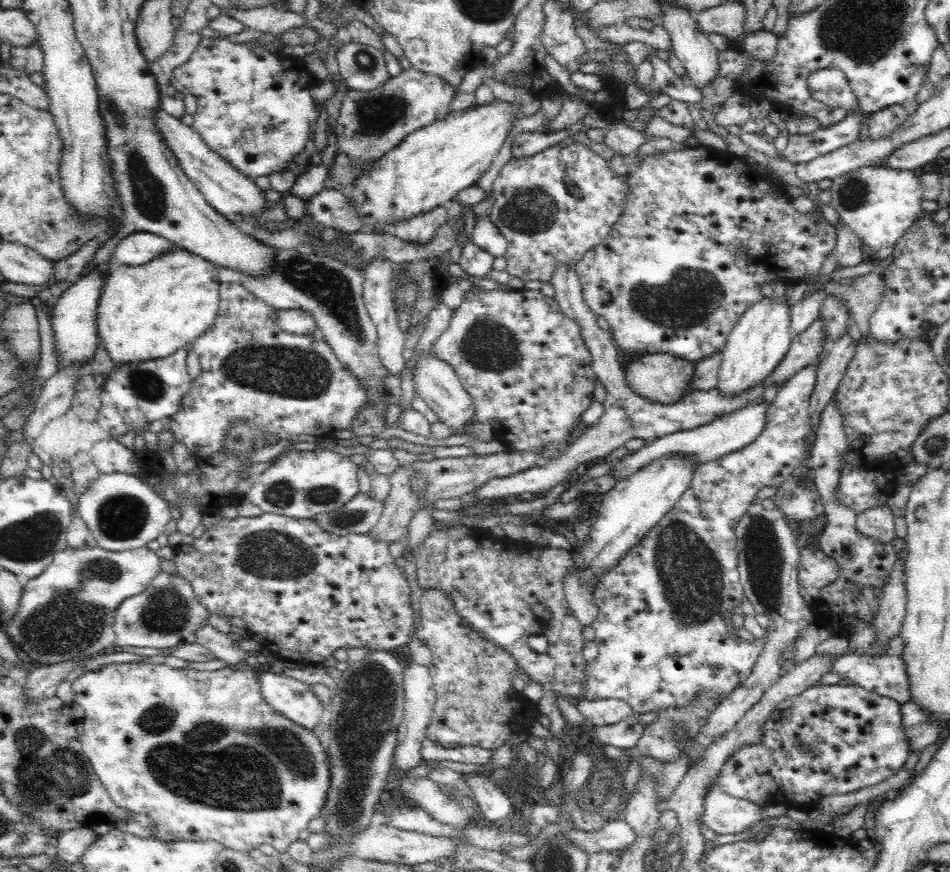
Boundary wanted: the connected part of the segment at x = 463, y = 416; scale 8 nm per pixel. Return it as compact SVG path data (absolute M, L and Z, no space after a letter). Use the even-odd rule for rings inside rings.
M431 351L426 352L418 362L416 362L416 370L414 370L414 387L416 395L420 395L420 399L438 415L439 423L444 424L447 430L455 431L455 434L468 434L466 426L476 423L473 420L474 403L468 392L464 390L460 380L457 378L455 371L448 365L448 362L435 358Z

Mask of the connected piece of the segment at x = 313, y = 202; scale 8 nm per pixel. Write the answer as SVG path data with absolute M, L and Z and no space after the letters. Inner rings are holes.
M342 189L318 192L305 200L305 210L325 228L348 234L362 229L362 219Z

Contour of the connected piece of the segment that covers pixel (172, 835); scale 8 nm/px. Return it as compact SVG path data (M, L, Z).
M142 661L104 664L75 678L71 683L71 692L75 702L84 710L84 717L80 720L84 734L78 736L79 741L85 757L114 804L132 814L146 815L152 821L149 828L156 835L156 839L164 843L212 840L222 844L225 849L246 854L260 844L270 844L279 856L285 855L288 847L299 840L300 833L309 828L309 822L320 818L321 810L326 804L325 794L329 789L331 770L325 744L318 741L312 730L294 724L266 702L264 695L260 693L259 675L252 669L242 667L226 666L215 671L198 671L189 667L175 669L166 663L156 665Z

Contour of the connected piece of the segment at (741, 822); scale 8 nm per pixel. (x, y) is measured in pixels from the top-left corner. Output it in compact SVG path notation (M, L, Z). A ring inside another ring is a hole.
M715 782L705 792L702 821L716 835L744 833L756 822L766 820L762 813L758 805L727 795Z

